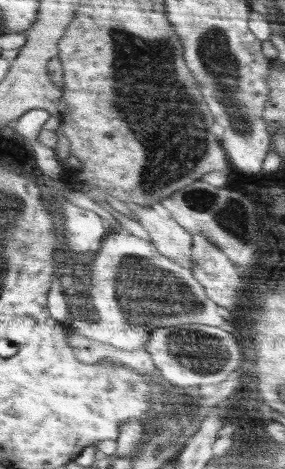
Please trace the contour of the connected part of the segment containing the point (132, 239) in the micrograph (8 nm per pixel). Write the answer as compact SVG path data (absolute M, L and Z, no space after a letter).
M107 227L106 234L101 239L101 246L94 253L91 267L91 301L94 308L95 323L87 323L68 314L70 330L81 333L88 339L110 344L115 348L125 350L145 349L156 330L161 327L173 327L184 324L202 324L205 326L219 327L226 333L240 337L234 325L234 316L216 305L207 297L204 287L193 277L190 269L180 266L178 262L159 253L151 241L144 240L134 235L125 235L123 231L111 231Z

